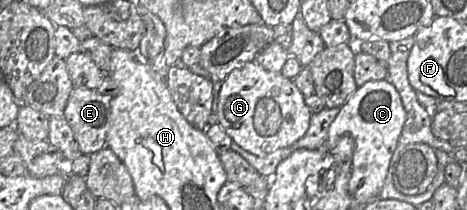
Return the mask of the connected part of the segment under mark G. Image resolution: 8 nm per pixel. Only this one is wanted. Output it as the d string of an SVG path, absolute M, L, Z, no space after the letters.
M255 61L233 70L219 93L218 123L242 149L266 157L293 145L307 132L312 113L293 79L265 70Z

